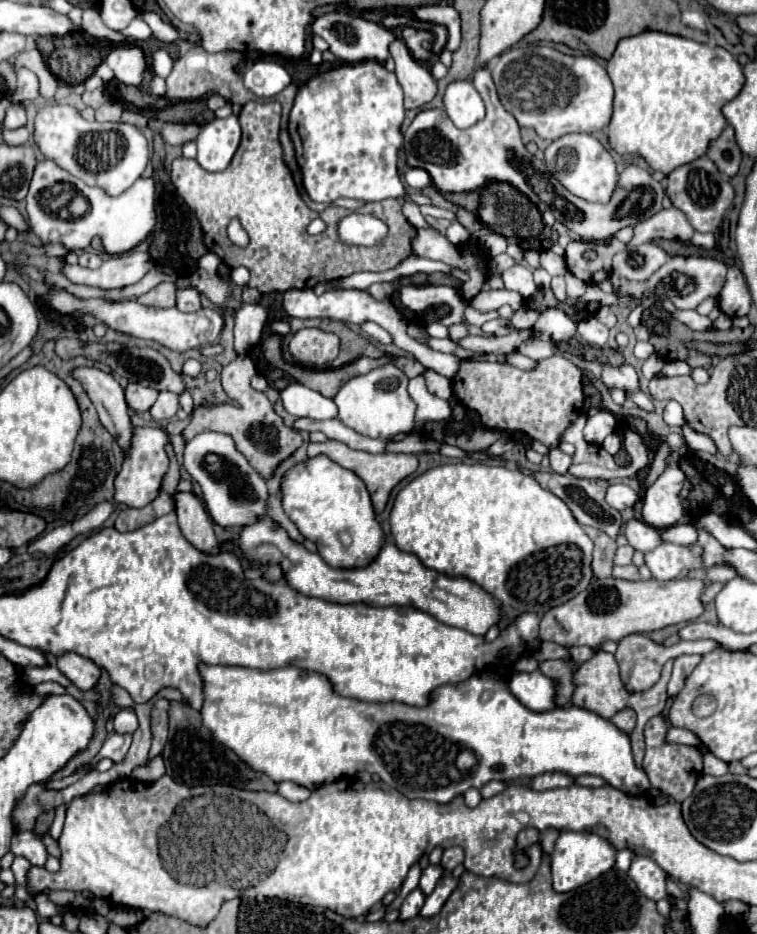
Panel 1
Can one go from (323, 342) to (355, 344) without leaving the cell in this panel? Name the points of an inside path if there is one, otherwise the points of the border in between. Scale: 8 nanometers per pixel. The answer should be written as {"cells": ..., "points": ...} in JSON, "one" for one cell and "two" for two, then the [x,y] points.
{"cells":"two","points":[[319,329],[334,333],[338,337],[338,342],[340,342],[338,355],[329,366]]}

